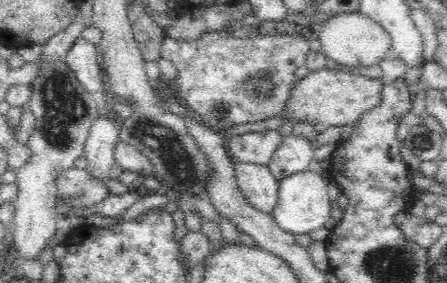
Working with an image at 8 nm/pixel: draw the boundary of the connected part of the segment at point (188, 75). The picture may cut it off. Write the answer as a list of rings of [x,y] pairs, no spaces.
[[[216,30],[198,40],[166,38],[162,44],[162,58],[170,60],[176,68],[178,78],[172,84],[180,102],[224,140],[224,130],[238,124],[262,122],[284,110],[296,82],[296,70],[306,64],[308,54],[308,40],[278,34],[276,30],[272,34],[260,30],[248,38],[236,38],[228,30]]]

